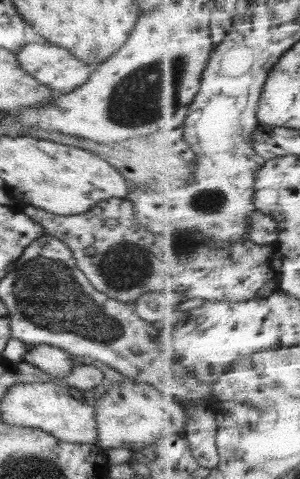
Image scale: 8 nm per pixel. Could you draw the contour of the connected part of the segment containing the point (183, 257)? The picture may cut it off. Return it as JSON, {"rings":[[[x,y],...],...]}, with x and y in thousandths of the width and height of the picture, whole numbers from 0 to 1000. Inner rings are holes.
{"rings":[[[373,413],[313,428],[287,445],[267,449],[180,449],[147,436],[100,430],[87,422],[60,422],[53,441],[80,443],[127,466],[150,489],[187,495],[237,522],[253,553],[277,566],[290,587],[343,616],[437,637],[467,616],[500,610],[600,608],[620,610],[627,624],[673,620],[697,628],[833,628],[860,620],[860,608],[907,595],[910,610],[940,608],[940,574],[947,562],[943,524],[930,505],[897,511],[807,499],[770,511],[710,516],[703,497],[650,482],[587,482],[580,489],[513,489],[447,453],[447,432],[427,415]]]}

